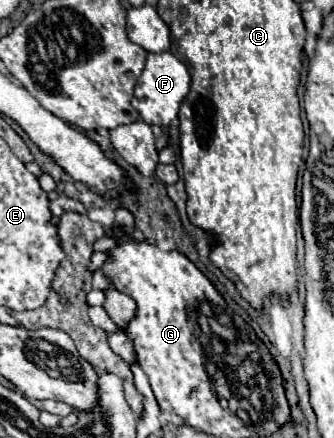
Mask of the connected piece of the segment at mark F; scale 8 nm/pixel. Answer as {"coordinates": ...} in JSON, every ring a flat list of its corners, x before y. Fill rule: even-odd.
{"coordinates":[[171,52,149,54,147,64,145,64,145,68,137,80,135,96,133,96,131,104,139,112,139,118,143,122,147,122,151,126,167,128,169,122,173,118,177,118,177,114,179,114,179,106,189,92,189,82,191,82,189,68,181,60,177,60]]}

